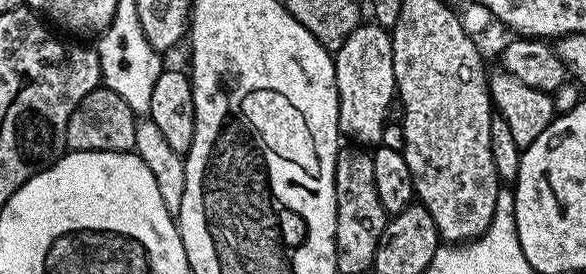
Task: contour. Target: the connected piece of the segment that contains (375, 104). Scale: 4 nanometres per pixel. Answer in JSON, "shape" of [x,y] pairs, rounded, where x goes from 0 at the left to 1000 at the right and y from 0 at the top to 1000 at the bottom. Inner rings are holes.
{"shape":[[[616,84],[570,197],[577,332],[577,464],[584,496],[618,536],[645,533],[654,511],[669,361],[677,347],[671,277],[669,142],[647,88]]]}

